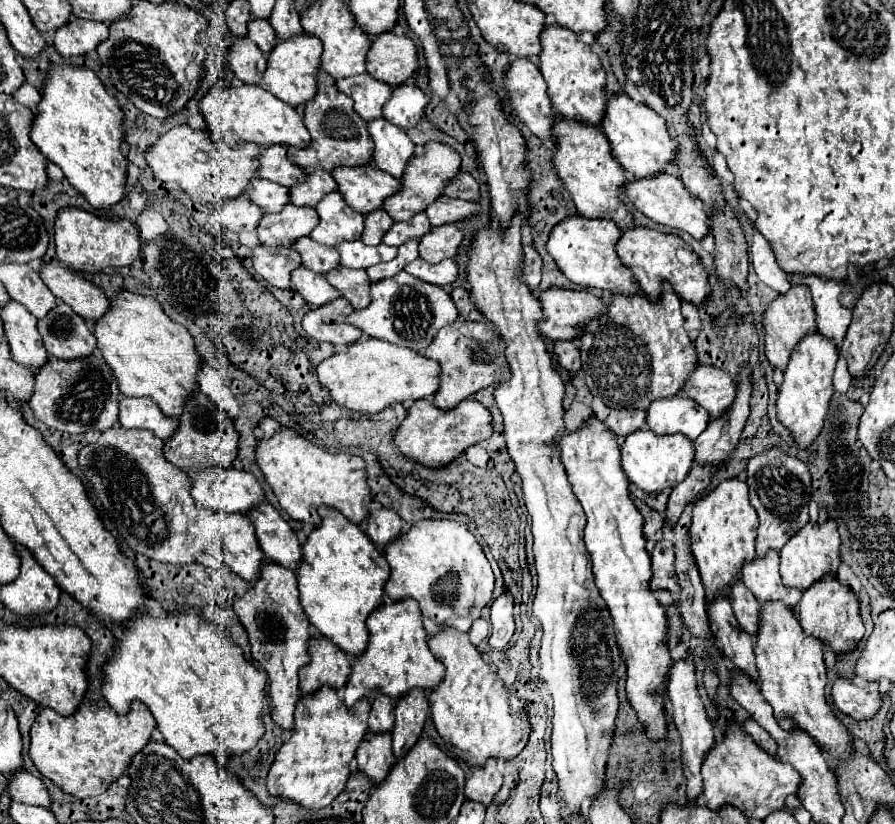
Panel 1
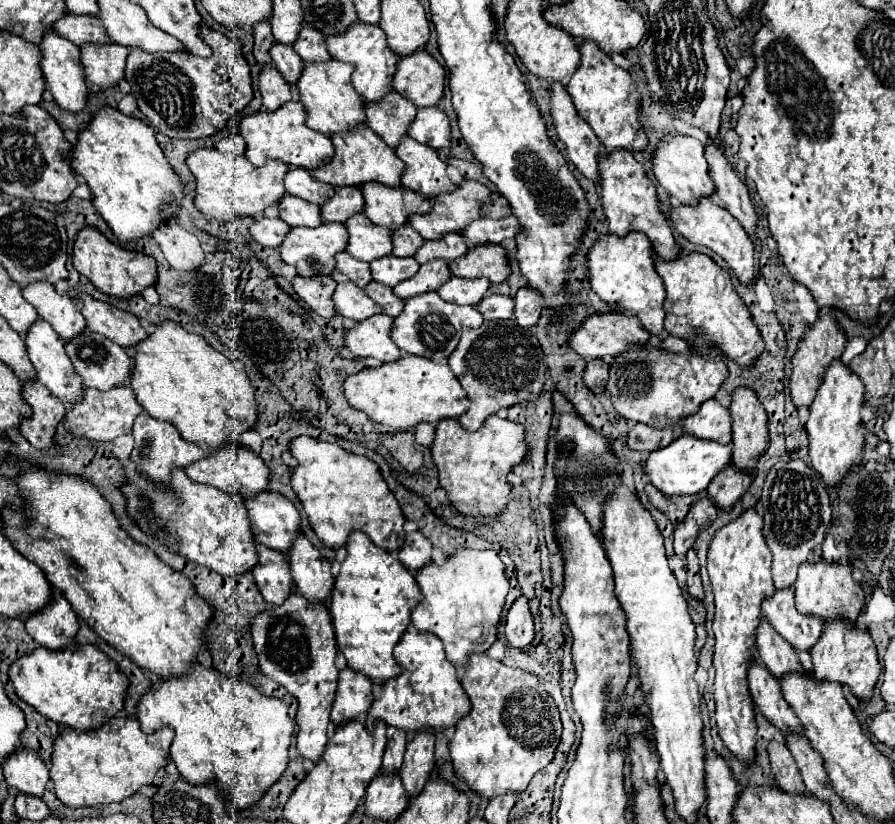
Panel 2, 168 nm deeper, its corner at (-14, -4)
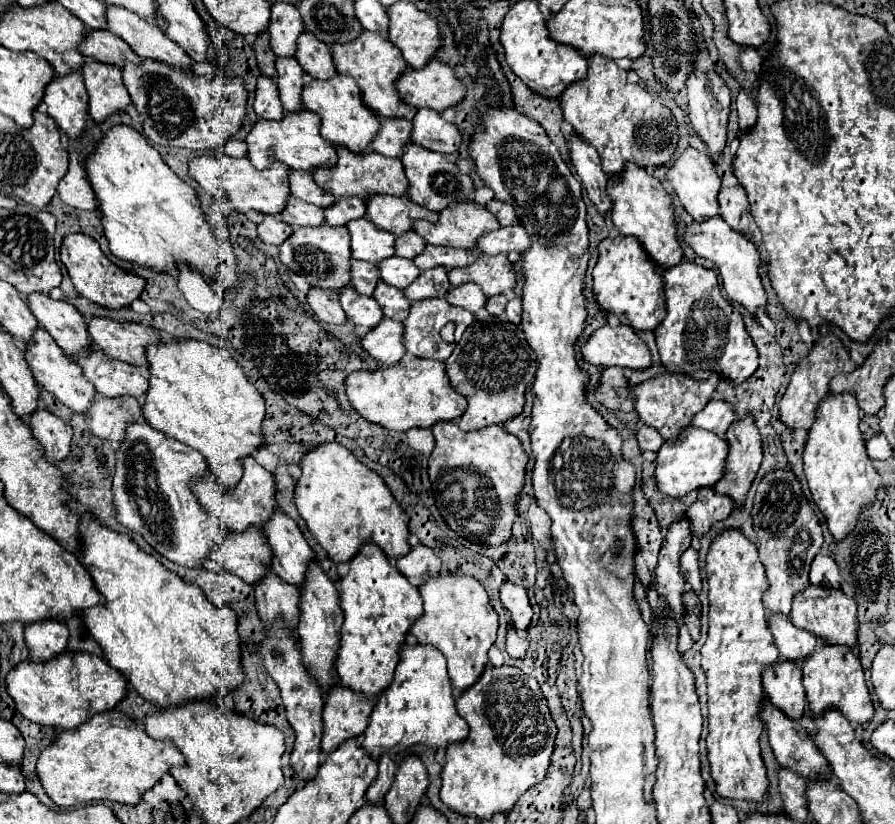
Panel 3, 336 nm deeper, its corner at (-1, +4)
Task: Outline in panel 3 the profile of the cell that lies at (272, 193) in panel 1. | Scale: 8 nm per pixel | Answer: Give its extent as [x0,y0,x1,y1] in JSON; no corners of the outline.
[279,198,325,226]

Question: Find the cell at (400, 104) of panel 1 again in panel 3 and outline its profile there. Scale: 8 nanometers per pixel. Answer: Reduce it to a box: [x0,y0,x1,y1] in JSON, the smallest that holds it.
[413,108,461,154]

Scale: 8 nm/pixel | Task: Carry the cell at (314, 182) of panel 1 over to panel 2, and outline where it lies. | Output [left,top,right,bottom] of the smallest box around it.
[320,188,364,222]

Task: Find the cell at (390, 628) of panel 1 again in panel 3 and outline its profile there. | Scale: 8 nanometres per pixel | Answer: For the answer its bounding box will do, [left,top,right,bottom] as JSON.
[363,644,467,760]

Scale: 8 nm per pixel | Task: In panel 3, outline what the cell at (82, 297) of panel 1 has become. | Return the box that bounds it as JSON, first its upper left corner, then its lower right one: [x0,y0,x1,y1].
[89,318,161,366]

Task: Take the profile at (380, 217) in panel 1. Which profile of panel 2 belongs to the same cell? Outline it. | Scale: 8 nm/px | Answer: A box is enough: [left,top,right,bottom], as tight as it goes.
[392,224,424,256]

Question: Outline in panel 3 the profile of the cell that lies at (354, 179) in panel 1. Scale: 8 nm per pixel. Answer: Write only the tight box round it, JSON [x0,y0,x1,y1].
[367,196,437,236]

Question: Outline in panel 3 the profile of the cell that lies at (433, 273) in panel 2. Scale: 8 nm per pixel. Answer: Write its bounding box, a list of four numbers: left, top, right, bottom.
[405,268,451,302]

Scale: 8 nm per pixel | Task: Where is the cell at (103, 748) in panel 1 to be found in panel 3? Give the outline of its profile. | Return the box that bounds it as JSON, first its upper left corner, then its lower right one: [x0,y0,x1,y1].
[37,710,185,808]

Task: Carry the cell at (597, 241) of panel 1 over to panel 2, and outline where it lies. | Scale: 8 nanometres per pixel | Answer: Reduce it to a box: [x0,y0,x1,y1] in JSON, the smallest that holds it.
[586,232,664,334]

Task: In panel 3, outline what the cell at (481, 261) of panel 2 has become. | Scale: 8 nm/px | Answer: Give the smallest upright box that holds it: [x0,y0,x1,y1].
[449,254,517,298]

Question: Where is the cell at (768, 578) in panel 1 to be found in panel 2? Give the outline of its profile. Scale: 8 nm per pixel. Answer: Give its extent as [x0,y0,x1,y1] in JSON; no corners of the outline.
[764,588,822,650]

